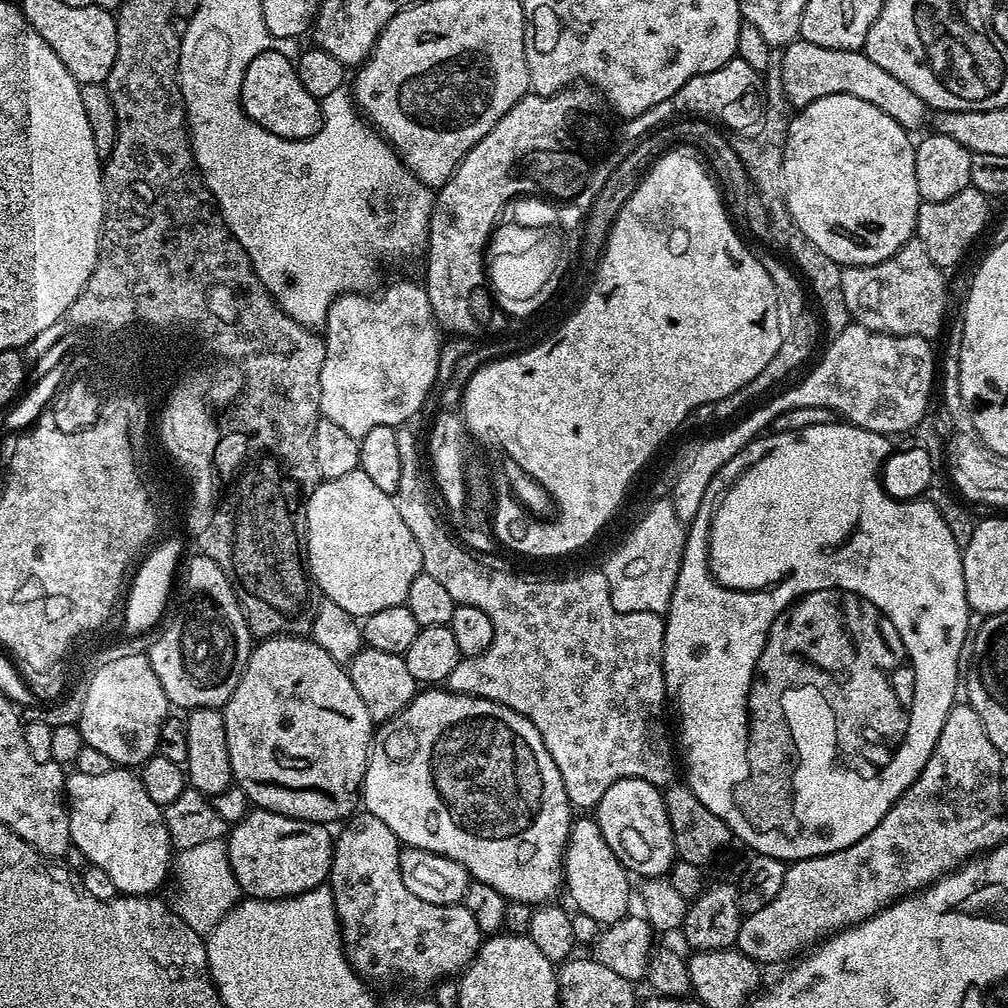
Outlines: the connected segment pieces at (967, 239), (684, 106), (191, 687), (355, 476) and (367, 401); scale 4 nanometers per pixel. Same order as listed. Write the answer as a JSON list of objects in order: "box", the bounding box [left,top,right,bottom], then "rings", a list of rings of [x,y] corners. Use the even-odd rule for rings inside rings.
[{"box":[916,187,989,270],"rings":[[[969,187],[954,198],[946,198],[942,202],[921,203],[916,215],[916,231],[922,246],[926,246],[926,254],[941,270],[949,270],[968,252],[968,247],[980,236],[980,231],[988,224],[989,197],[979,192],[977,188]]]},{"box":[670,58,766,134],"rings":[[[733,58],[710,74],[691,76],[686,86],[676,92],[670,103],[677,113],[688,112],[684,114],[692,118],[707,118],[709,121],[719,122],[725,129],[733,128],[733,133],[736,134],[748,134],[764,116],[766,80],[761,73],[754,70],[754,66],[749,66],[739,58]]]},{"box":[146,554,254,710],"rings":[[[196,554],[186,564],[174,592],[168,625],[159,629],[158,642],[150,646],[146,655],[154,674],[158,674],[158,682],[162,682],[169,705],[177,704],[183,710],[223,709],[242,678],[254,637],[248,631],[232,583],[222,569],[203,554]]]},{"box":[302,470,423,618],"rings":[[[359,470],[346,474],[343,478],[321,480],[307,493],[308,505],[304,508],[302,524],[308,527],[306,532],[306,567],[323,599],[342,606],[346,614],[363,618],[386,610],[386,606],[398,606],[408,599],[410,582],[423,569],[422,550],[414,542],[402,514],[398,514],[395,499],[389,493],[378,490],[370,478]]]},{"box":[320,280,442,437],"rings":[[[400,280],[397,284],[392,284],[381,296],[377,294],[345,294],[337,296],[328,308],[328,318],[326,321],[326,335],[324,336],[324,349],[326,358],[322,362],[322,374],[320,375],[320,414],[323,419],[335,422],[346,430],[346,434],[354,437],[365,436],[374,430],[374,426],[404,426],[409,423],[408,419],[419,410],[424,404],[424,399],[428,396],[428,391],[433,391],[436,383],[436,371],[438,370],[438,358],[440,357],[440,346],[442,343],[441,333],[438,325],[432,318],[432,307],[428,297],[427,287],[423,283],[415,284],[412,280]]]}]

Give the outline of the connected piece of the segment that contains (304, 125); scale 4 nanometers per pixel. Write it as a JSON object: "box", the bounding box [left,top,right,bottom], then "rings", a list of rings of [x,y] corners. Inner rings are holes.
{"box":[240,51,322,140],"rings":[[[267,51],[258,54],[246,67],[242,78],[240,104],[244,113],[270,134],[287,140],[309,140],[322,123],[322,104],[302,86],[293,61],[282,53]]]}

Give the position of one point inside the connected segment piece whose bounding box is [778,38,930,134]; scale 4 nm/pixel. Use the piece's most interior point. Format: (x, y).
(807, 72)

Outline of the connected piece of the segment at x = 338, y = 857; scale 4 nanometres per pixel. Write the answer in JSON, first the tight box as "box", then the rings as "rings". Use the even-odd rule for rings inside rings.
{"box":[330,810,482,986],"rings":[[[364,810],[353,815],[341,828],[344,829],[335,837],[332,850],[330,887],[336,916],[340,919],[344,954],[352,963],[352,969],[364,978],[401,976],[404,980],[428,986],[463,973],[482,943],[482,933],[478,922],[474,922],[474,914],[466,910],[463,903],[434,906],[434,902],[422,902],[422,898],[406,890],[406,882],[402,882],[400,873],[400,839],[382,818],[374,818],[374,814]]]}

